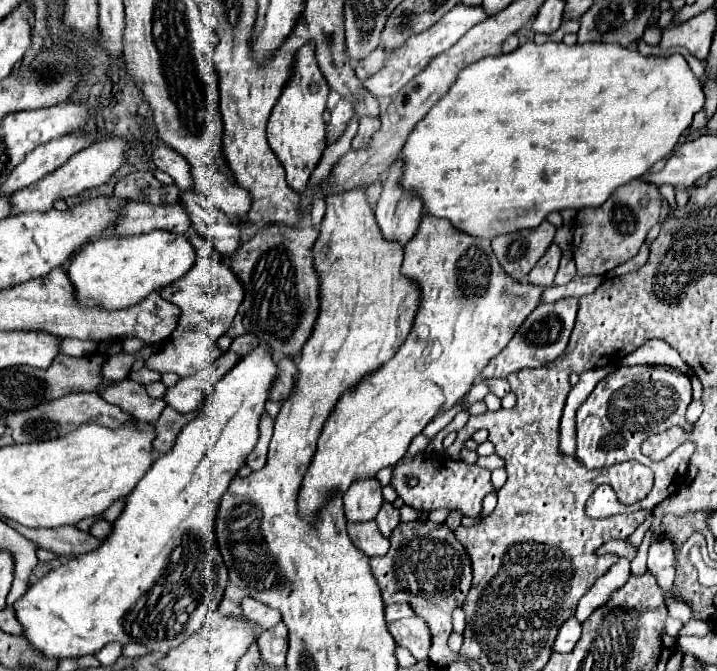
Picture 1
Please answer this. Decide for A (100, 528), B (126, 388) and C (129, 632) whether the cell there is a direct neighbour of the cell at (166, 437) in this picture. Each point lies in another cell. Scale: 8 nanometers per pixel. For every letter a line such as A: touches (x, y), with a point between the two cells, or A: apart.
A: apart
B: touches (160, 414)
C: touches (177, 435)

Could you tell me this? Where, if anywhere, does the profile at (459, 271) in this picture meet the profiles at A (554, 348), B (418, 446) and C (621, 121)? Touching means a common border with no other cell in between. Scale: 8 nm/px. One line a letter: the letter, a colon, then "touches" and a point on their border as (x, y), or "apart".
A: touches (510, 338)
B: touches (408, 446)
C: touches (456, 228)

